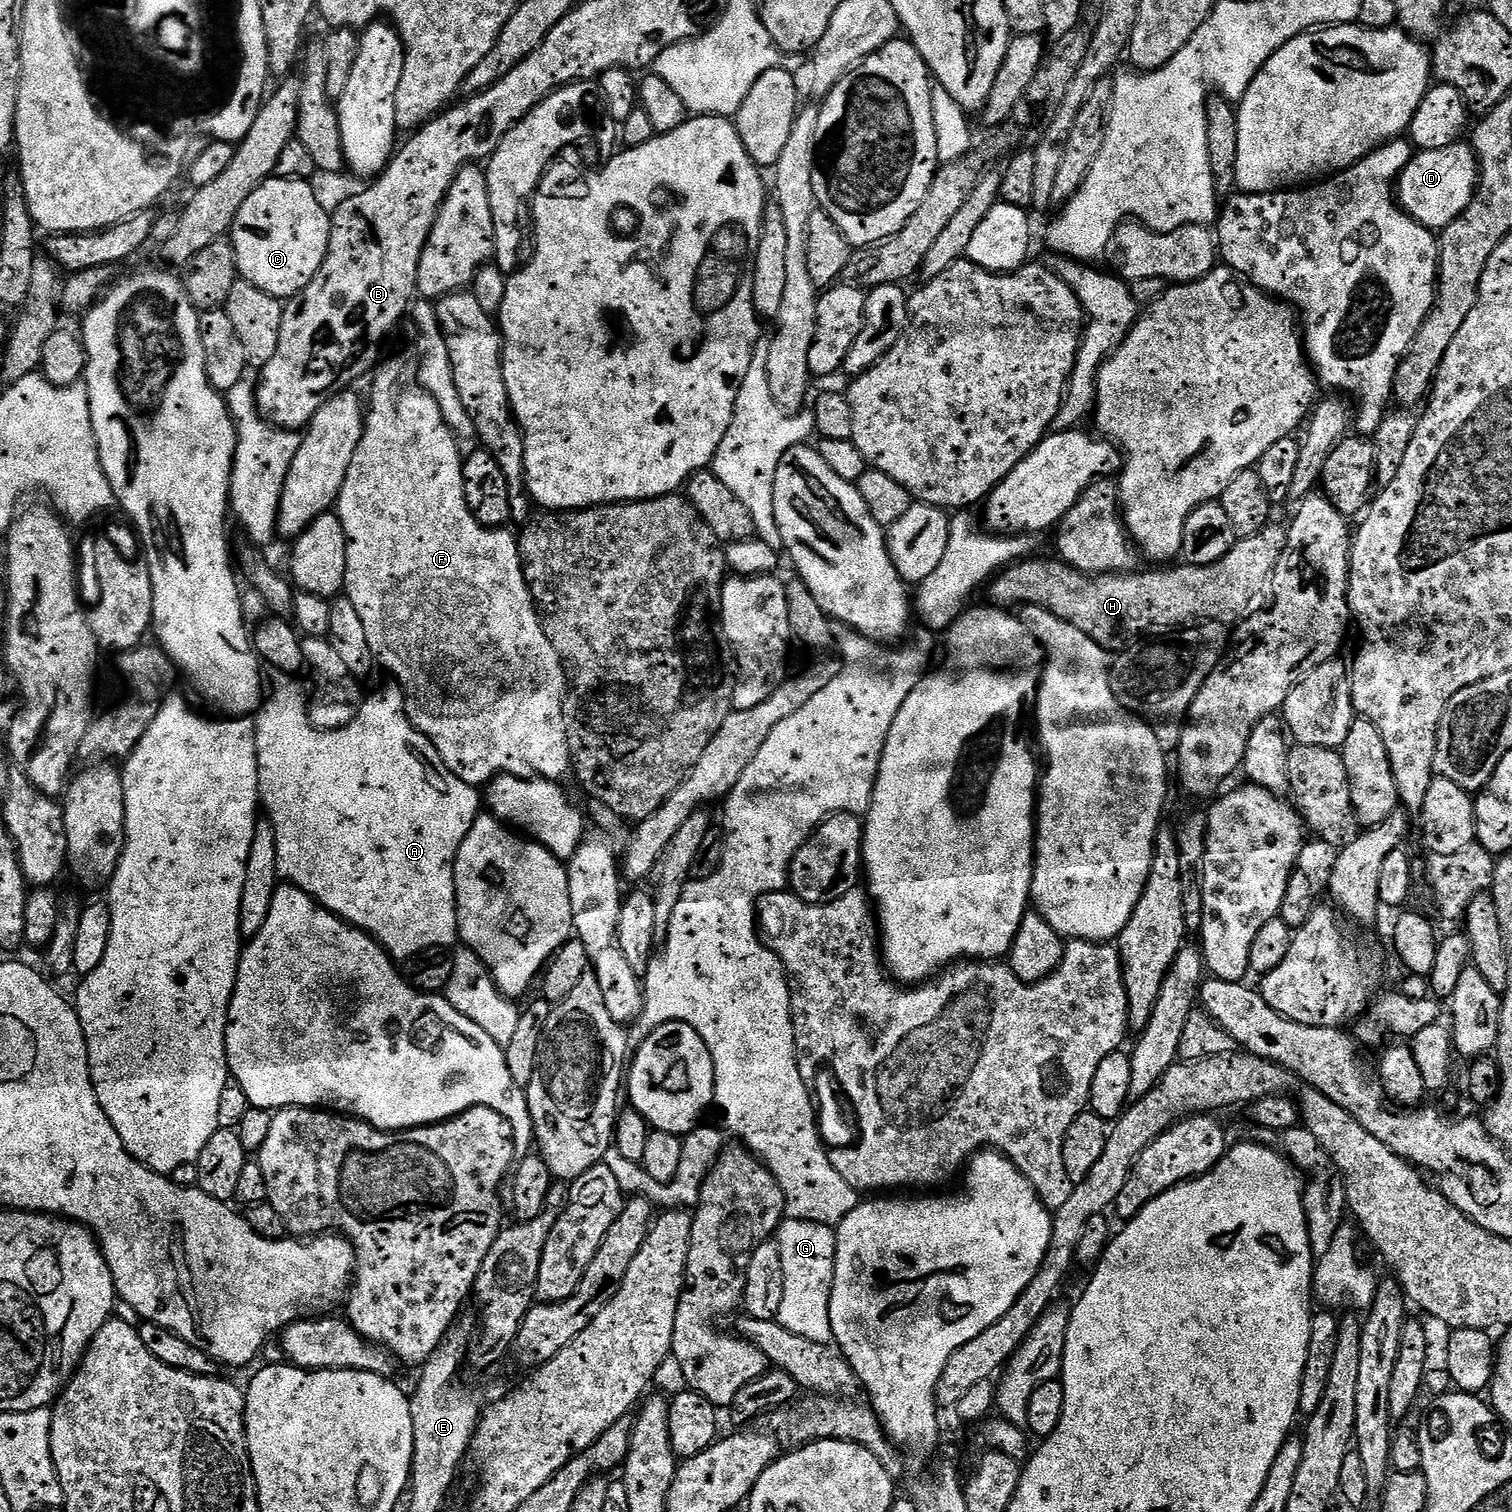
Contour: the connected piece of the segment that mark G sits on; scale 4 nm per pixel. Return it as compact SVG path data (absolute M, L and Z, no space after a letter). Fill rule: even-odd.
M785 1218L777 1228L774 1239L782 1254L782 1306L778 1317L780 1324L786 1326L786 1330L790 1330L790 1334L798 1334L798 1338L808 1338L810 1342L819 1344L832 1344L830 1298L834 1286L834 1266L836 1265L835 1227L831 1224Z

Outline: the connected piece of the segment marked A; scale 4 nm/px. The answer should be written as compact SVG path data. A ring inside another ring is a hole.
M272 674L272 677L267 677L266 680L266 699L263 701L262 707L255 717L256 721L256 753L258 754L258 786L260 787L260 803L263 811L268 811L267 819L270 821L272 829L274 830L274 838L278 842L278 877L281 881L294 885L295 888L300 888L308 895L309 898L315 900L316 903L321 904L328 912L333 912L338 919L352 924L355 928L360 928L363 932L367 932L376 941L388 951L389 956L396 962L407 962L413 956L417 956L420 952L429 952L431 948L439 948L441 950L451 949L452 943L457 943L460 934L460 923L458 922L458 914L456 913L456 887L454 886L454 862L458 850L462 846L462 842L466 838L466 834L470 834L470 826L474 826L476 817L482 812L482 796L480 796L473 785L462 782L462 778L458 778L446 766L446 762L442 762L442 754L438 754L438 750L434 750L434 746L430 742L430 738L426 738L426 734L422 734L412 724L412 719L408 717L408 704L404 691L395 683L387 682L368 701L364 704L364 709L360 712L360 717L349 719L346 726L337 726L331 730L326 728L318 728L315 723L310 722L310 712L308 716L308 704L304 700L300 700L300 688L295 684L293 677L288 674Z

